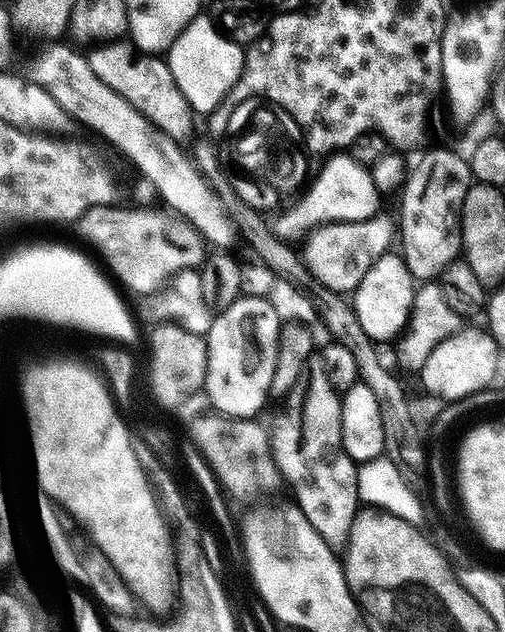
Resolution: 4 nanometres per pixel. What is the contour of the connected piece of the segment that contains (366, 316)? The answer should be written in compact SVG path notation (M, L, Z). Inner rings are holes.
M387 254L372 262L372 270L360 278L358 287L352 293L352 311L371 340L393 341L410 321L410 311L414 301L416 281L408 270L406 261L398 254Z

